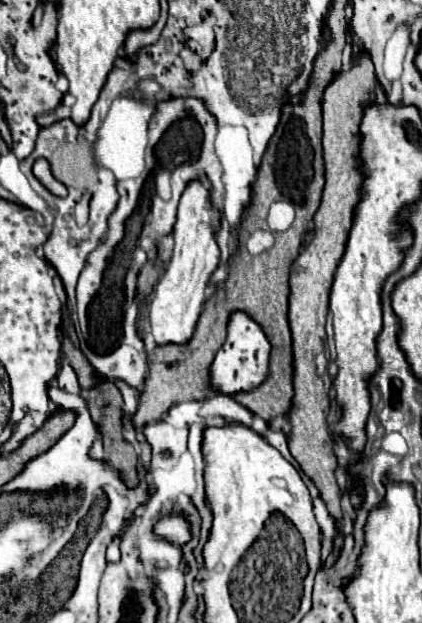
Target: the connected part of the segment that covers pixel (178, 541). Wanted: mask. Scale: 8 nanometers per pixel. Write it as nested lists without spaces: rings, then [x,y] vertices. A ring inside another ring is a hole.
[[[180,511],[162,513],[154,523],[154,535],[176,547],[184,547],[192,539],[190,523],[188,523],[186,515]]]

